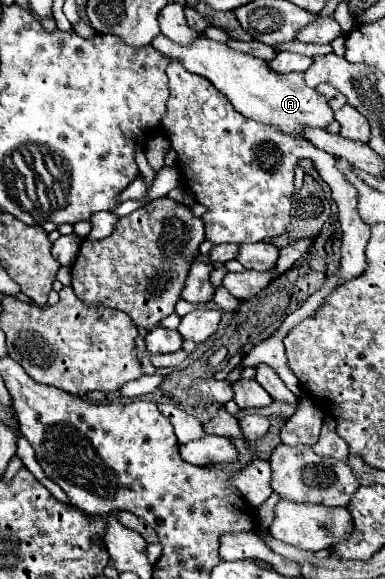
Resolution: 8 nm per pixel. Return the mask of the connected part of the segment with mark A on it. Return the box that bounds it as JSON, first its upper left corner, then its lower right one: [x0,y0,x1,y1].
[150,33,334,139]

